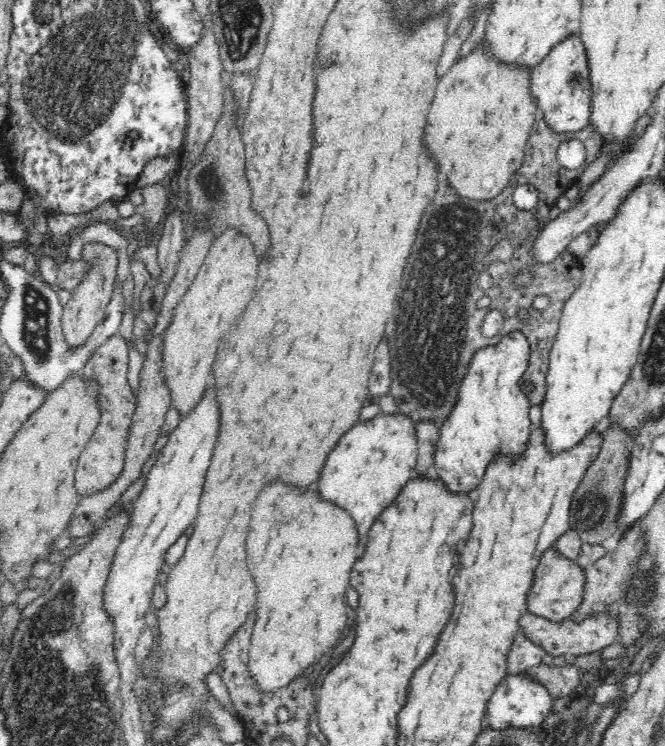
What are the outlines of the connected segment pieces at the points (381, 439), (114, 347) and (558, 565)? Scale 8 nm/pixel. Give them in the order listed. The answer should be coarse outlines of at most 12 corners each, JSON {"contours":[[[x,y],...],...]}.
{"contours":[[[382,413],[342,436],[318,480],[350,512],[359,556],[418,478],[410,417]],[[120,335],[79,372],[99,423],[77,460],[84,499],[125,470],[136,407]],[[550,546],[529,590],[529,612],[554,622],[585,599],[585,568]]]}

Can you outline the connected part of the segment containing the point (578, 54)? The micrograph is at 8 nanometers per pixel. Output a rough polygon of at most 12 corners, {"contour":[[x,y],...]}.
{"contour":[[569,36],[529,74],[550,131],[588,126],[584,43]]}

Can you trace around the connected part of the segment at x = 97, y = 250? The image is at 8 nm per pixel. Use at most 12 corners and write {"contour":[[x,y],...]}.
{"contour":[[83,247],[90,272],[63,306],[67,350],[80,351],[105,320],[117,252]]}

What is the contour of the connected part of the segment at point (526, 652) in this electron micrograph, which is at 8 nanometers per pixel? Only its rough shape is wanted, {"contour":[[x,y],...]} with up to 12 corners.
{"contour":[[521,628],[507,653],[507,670],[538,667],[546,653]]}

